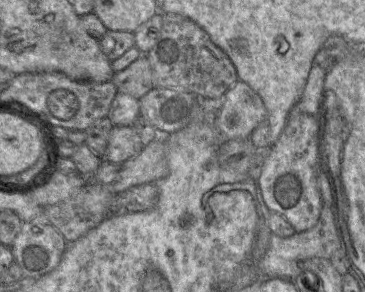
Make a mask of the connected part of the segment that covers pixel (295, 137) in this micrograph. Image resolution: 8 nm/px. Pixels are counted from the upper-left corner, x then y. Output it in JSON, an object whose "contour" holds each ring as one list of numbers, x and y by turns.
{"contour":[[306,113,289,115,282,133,269,147,257,180,268,209,281,214,297,233,307,231,317,224,323,206,317,186,317,174,321,166,319,126,318,116]]}

